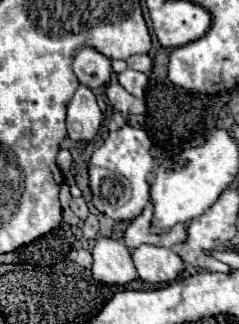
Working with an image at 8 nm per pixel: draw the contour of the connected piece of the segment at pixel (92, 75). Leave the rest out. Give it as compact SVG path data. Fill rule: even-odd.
M84 47L78 51L74 59L74 73L80 81L80 85L86 85L90 89L98 89L110 83L112 77L112 67L110 59L98 53L96 49Z

